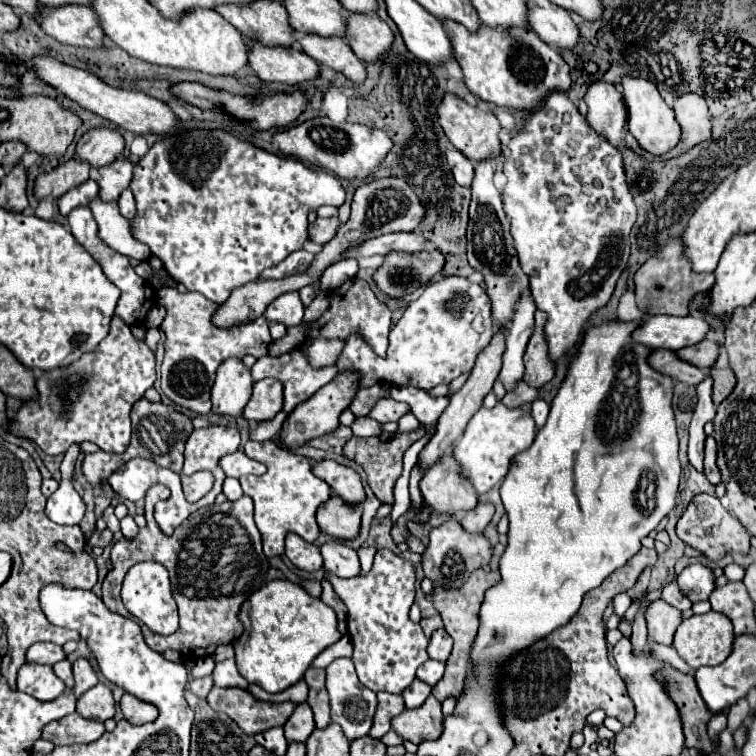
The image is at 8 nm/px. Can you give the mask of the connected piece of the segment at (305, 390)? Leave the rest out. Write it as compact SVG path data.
M292 349L284 355L278 355L278 357L272 357L272 355L266 355L266 357L260 357L254 367L252 367L252 377L258 381L258 379L264 379L264 377L274 377L278 379L282 385L284 385L284 411L286 413L292 413L296 405L300 405L302 401L310 399L320 387L324 387L328 381L332 381L338 373L338 367L336 365L328 365L328 367L312 367L306 353L302 349Z

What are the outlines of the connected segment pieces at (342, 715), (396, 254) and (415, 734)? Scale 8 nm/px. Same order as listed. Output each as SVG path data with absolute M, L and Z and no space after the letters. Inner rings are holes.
M336 659L326 667L326 689L330 693L330 709L332 709L332 721L338 723L344 731L344 735L354 741L358 737L364 737L372 727L372 717L376 711L376 693L368 691L358 683L356 671L352 667L350 659Z
M438 249L422 253L392 251L376 269L374 283L384 295L402 299L406 295L412 295L416 289L426 287L430 279L442 271L442 267L444 255Z
M430 695L424 705L418 709L406 709L396 719L392 719L392 729L402 737L416 745L422 741L434 741L442 735L444 717L440 711L440 703Z

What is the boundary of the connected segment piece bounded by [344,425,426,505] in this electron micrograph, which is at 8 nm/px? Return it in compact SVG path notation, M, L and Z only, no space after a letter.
M420 425L416 431L410 433L402 433L392 437L390 441L380 441L380 437L352 437L346 445L344 445L344 455L348 459L354 459L356 463L362 465L362 469L368 475L368 485L374 491L374 495L386 503L386 505L394 505L394 483L398 481L398 477L402 475L402 455L404 451L418 439L424 437L424 425Z

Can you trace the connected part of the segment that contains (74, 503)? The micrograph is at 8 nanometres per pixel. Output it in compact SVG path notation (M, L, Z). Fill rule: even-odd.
M60 481L60 487L48 497L48 517L60 525L78 525L84 517L84 501L70 481Z

